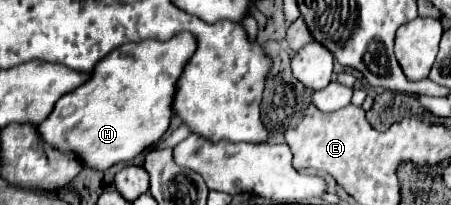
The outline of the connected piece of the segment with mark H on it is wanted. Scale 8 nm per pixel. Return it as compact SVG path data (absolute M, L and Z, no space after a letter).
M180 32L166 42L144 40L138 44L122 44L120 48L112 50L94 66L90 80L68 96L62 96L56 102L52 114L38 126L44 142L62 152L78 154L82 164L94 170L106 170L118 162L134 160L142 150L160 142L166 134L174 116L172 96L182 76L184 64L188 64L192 58L192 52L196 52L196 36L192 36L192 32Z

